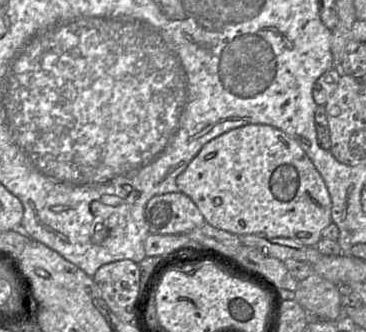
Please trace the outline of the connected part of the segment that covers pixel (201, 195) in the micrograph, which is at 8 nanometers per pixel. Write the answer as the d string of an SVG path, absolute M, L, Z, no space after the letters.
M247 124L212 139L176 178L176 184L195 203L207 224L237 236L265 234L316 246L322 230L332 222L331 198L321 175L295 140L270 125Z

